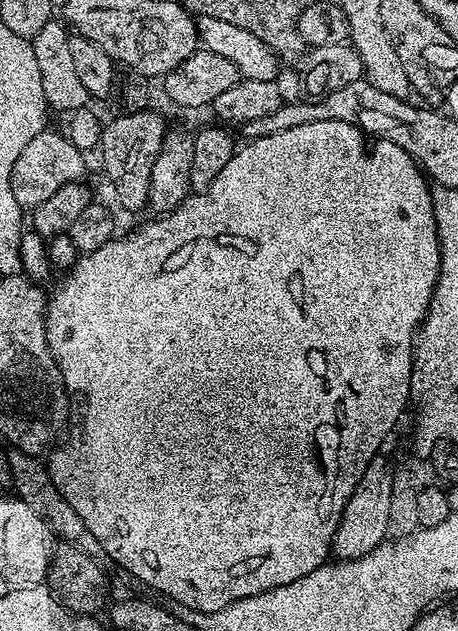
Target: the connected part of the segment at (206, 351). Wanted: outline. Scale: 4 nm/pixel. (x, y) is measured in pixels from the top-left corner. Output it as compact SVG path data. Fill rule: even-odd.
M342 121L303 123L299 127L291 127L287 131L279 131L266 137L254 137L248 143L250 145L245 145L242 149L240 146L234 152L231 163L227 163L227 167L223 167L223 171L215 175L215 179L206 189L190 192L178 209L153 219L157 221L149 221L146 225L139 226L134 233L129 233L126 237L118 236L116 239L103 243L97 250L81 255L73 269L61 277L61 286L51 293L45 310L45 325L48 327L51 355L61 369L66 389L70 394L77 396L78 393L82 403L85 404L85 418L81 421L85 434L75 438L70 445L65 445L62 449L54 448L48 454L47 468L55 487L59 487L63 499L67 499L71 507L75 507L87 531L95 535L104 556L107 555L115 564L122 565L131 576L138 577L143 584L166 593L173 601L178 601L178 606L204 613L226 609L233 601L247 599L251 595L259 595L263 591L283 587L287 583L295 583L295 579L303 579L303 575L315 571L320 565L330 560L333 536L341 522L343 507L347 499L355 491L363 471L367 471L367 467L372 463L373 455L382 452L381 444L384 443L385 436L396 427L405 404L411 401L415 338L418 329L421 328L421 322L429 312L429 304L441 270L441 240L437 234L431 185L421 166L417 164L417 160L407 151L403 151L403 147L380 139L368 141L366 134L362 133L357 126Z

